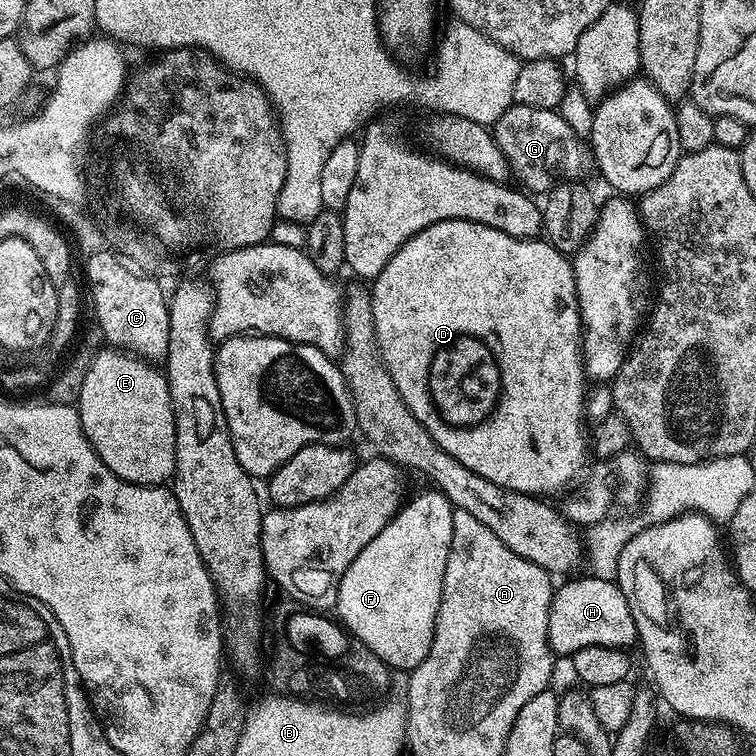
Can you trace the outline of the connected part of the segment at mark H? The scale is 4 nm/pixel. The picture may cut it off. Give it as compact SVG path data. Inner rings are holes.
M586 574L582 580L572 580L576 578L567 579L564 585L557 587L552 593L552 613L550 614L550 626L548 627L548 642L552 645L553 653L557 657L564 656L570 658L578 650L582 650L586 646L606 646L607 648L623 648L625 650L631 649L631 644L637 643L638 637L636 635L636 623L634 622L634 614L630 614L630 602L626 602L626 594L622 594L620 585L615 580L603 580L597 576Z

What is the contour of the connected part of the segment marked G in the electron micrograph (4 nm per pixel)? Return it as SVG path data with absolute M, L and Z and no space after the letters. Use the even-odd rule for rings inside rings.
M515 104L504 111L502 118L496 120L494 135L502 154L506 154L506 158L510 162L513 177L517 181L520 179L525 184L523 187L529 193L547 194L552 191L554 182L576 182L580 180L578 178L580 171L584 168L586 148L585 145L584 148L580 145L583 144L581 137L574 134L574 130L568 125L566 118L560 115L559 111L551 108L531 108L525 104Z

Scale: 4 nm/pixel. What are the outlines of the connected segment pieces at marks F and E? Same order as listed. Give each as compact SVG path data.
M427 490L420 492L412 501L405 503L396 516L385 526L350 562L350 570L340 583L335 611L340 612L339 619L343 627L348 628L353 637L373 652L389 669L405 668L411 670L418 667L422 658L430 650L430 642L434 638L434 626L438 606L442 598L442 582L446 574L446 558L450 554L450 538L452 537L453 506L440 492Z
M111 346L96 353L78 401L90 446L119 480L164 486L176 475L176 423L168 377L155 363Z

